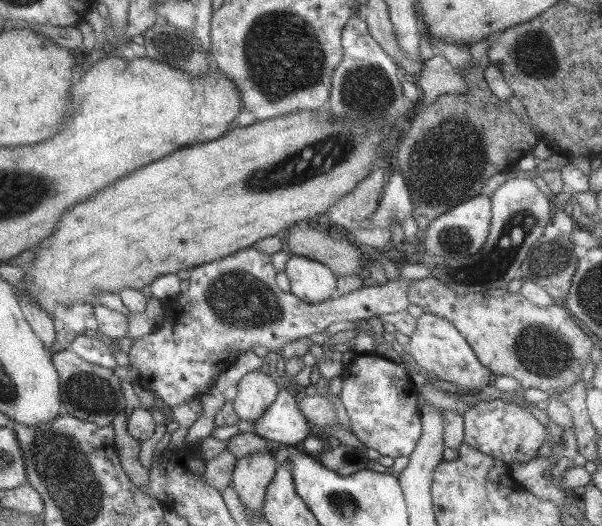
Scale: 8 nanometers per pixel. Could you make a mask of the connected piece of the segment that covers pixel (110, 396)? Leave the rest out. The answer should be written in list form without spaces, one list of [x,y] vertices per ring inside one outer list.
[[[69,349],[52,350],[49,352],[49,358],[58,375],[61,414],[93,422],[96,426],[106,426],[110,425],[120,410],[124,409],[126,402],[120,391],[119,378],[112,373],[112,368],[107,364],[86,362]]]

